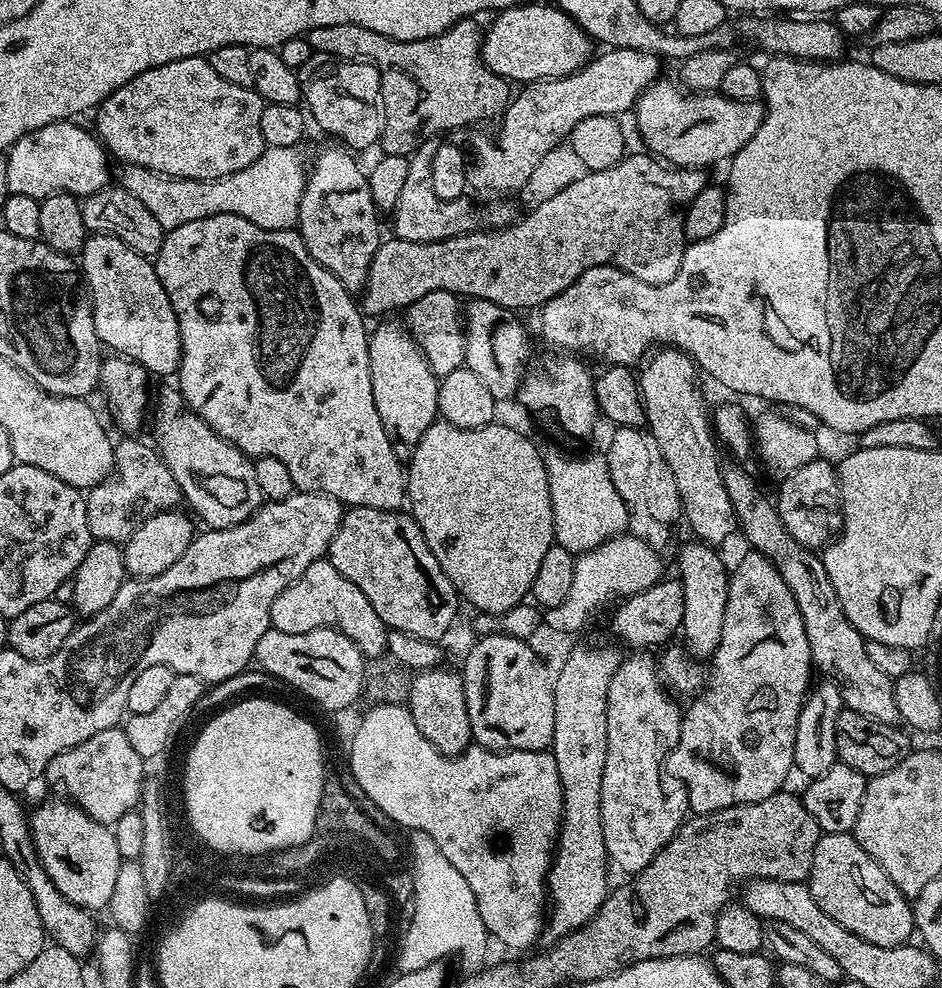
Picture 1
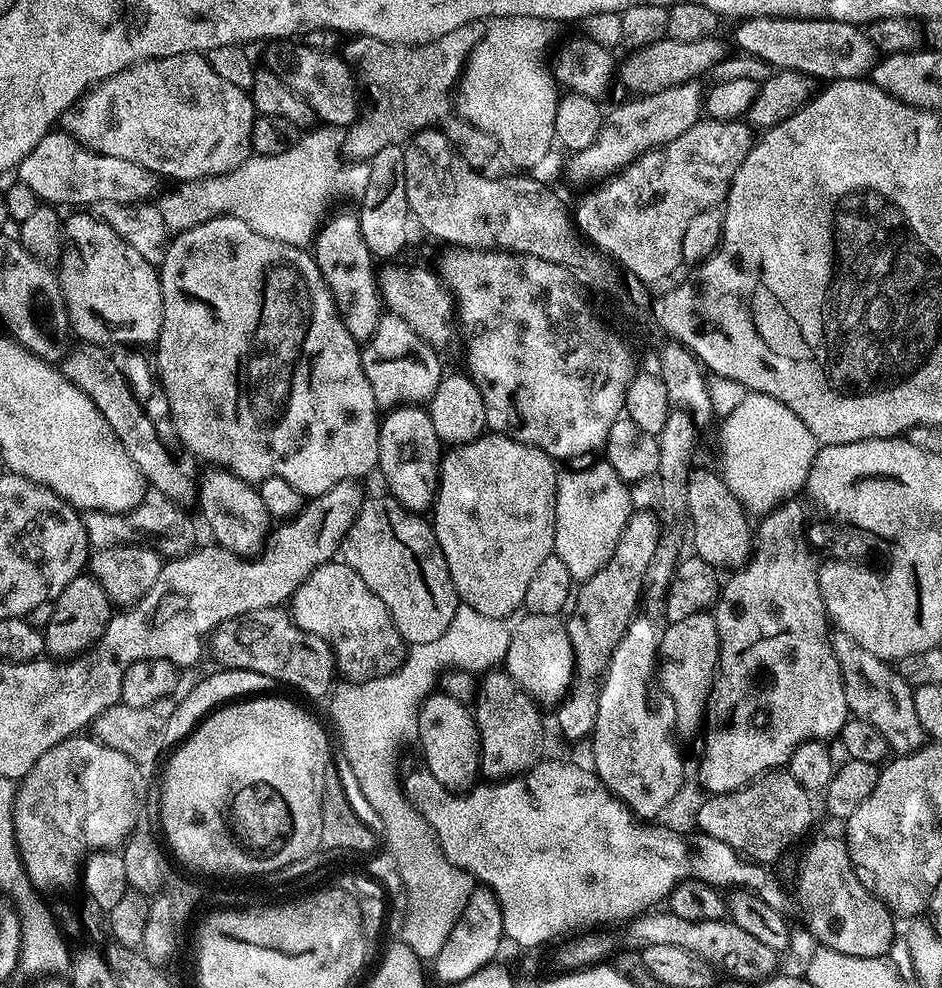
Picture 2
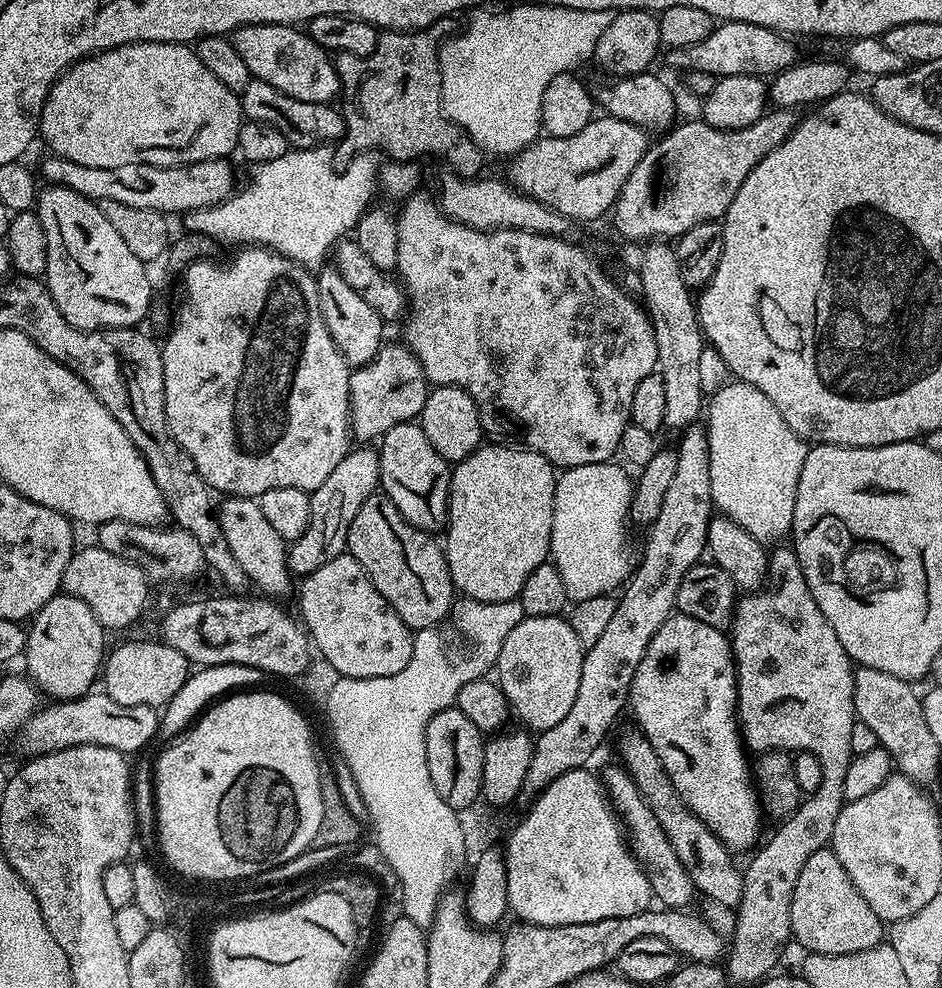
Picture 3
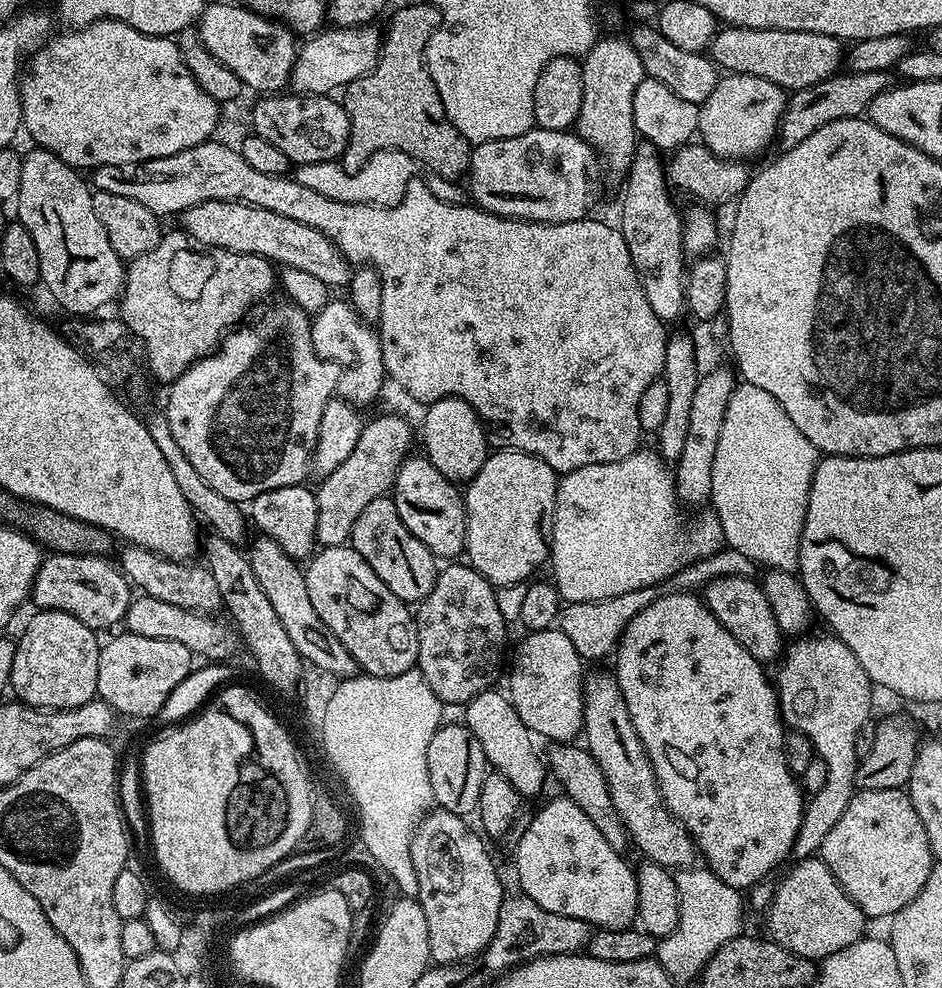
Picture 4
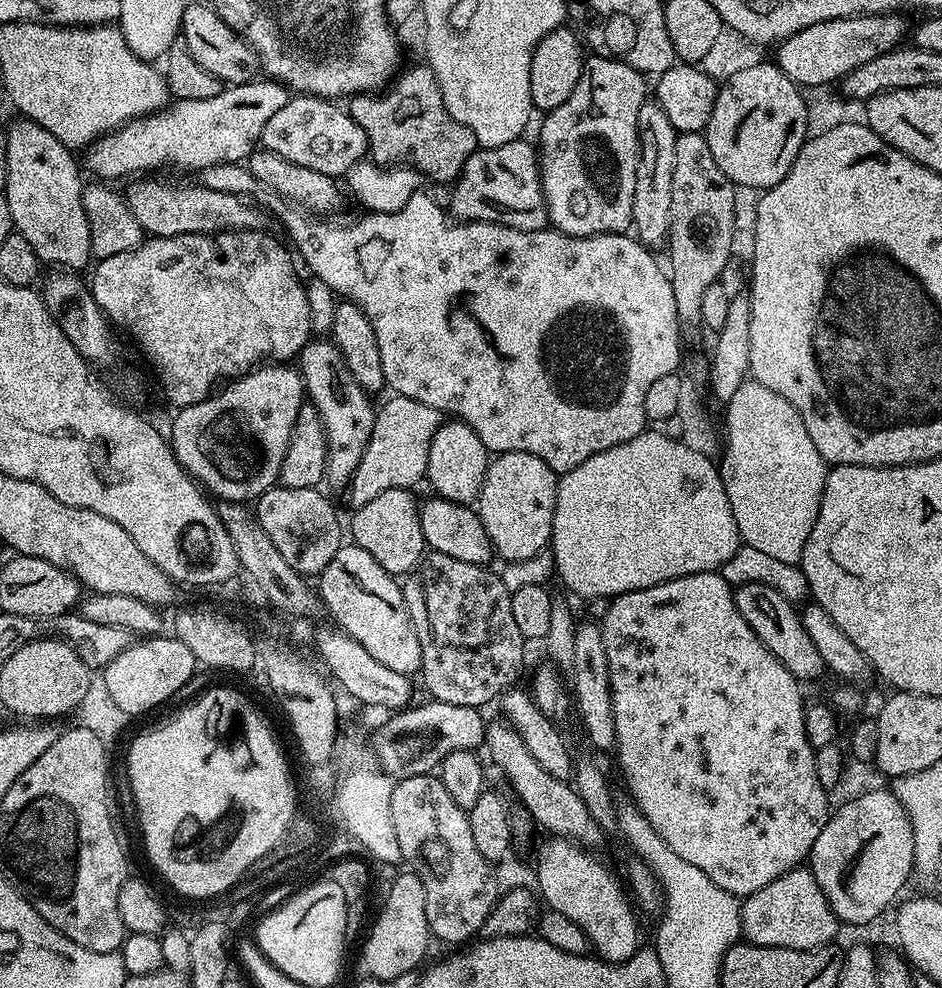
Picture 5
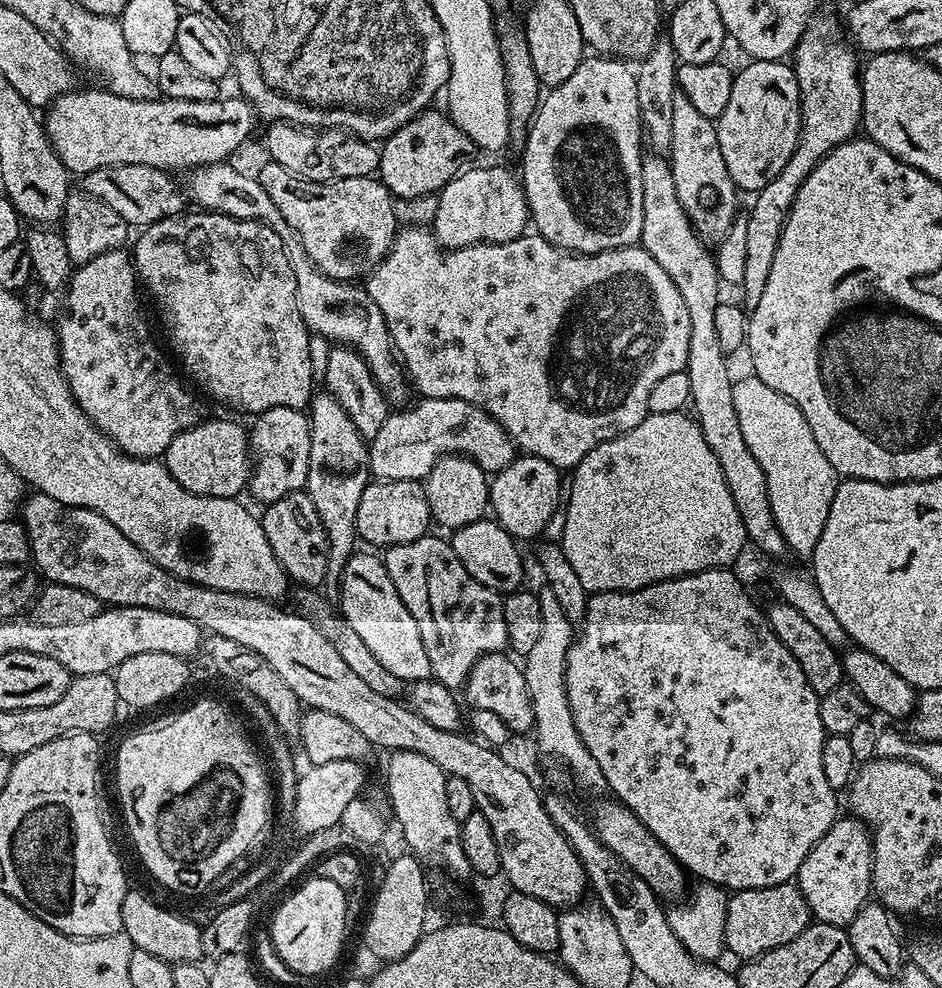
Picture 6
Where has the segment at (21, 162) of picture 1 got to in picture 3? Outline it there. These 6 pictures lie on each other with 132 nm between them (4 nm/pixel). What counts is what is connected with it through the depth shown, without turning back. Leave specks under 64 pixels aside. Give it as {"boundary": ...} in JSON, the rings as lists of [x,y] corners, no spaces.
{"boundary":[[[48,154],[45,157],[44,176],[49,185],[60,184],[82,194],[87,200],[126,202],[126,206],[138,206],[165,214],[187,214],[196,212],[199,208],[221,204],[237,187],[236,172],[224,158],[184,164],[180,168],[163,168],[149,164],[99,168],[78,166],[78,162],[70,162],[61,156]]]}

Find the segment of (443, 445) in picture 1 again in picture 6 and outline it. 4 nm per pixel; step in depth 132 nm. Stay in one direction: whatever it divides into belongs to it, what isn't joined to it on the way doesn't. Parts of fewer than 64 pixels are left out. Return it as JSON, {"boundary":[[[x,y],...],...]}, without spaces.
{"boundary":[[[527,454],[517,455],[510,466],[495,473],[490,480],[490,512],[496,523],[520,542],[538,535],[551,522],[556,507],[557,512],[561,507],[560,476],[561,469],[542,458]]]}

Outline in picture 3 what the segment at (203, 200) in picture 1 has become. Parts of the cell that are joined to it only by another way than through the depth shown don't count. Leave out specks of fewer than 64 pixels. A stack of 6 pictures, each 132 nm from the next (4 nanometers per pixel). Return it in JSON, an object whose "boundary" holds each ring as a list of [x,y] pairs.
{"boundary":[[[327,144],[317,148],[298,148],[282,154],[282,158],[274,158],[265,164],[257,164],[248,176],[248,185],[244,189],[233,191],[221,204],[209,208],[199,208],[196,212],[187,213],[183,217],[185,229],[210,236],[217,242],[225,240],[232,246],[267,246],[274,252],[281,252],[298,262],[309,272],[316,274],[325,267],[324,255],[333,251],[337,242],[355,229],[359,220],[364,217],[373,203],[372,191],[376,188],[376,164],[368,160],[365,164],[356,162],[351,165],[348,177],[339,176],[334,163],[334,152]]]}

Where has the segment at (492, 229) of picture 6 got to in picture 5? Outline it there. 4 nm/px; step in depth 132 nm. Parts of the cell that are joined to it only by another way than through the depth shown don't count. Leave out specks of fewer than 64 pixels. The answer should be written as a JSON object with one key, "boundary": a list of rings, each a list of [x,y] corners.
{"boundary":[[[521,138],[506,142],[506,146],[477,147],[451,185],[450,212],[453,217],[464,222],[479,220],[482,224],[504,224],[507,228],[517,228],[523,232],[543,232],[549,227],[548,207],[544,205],[544,191],[540,185],[540,157],[537,149],[533,145],[531,148],[526,141],[527,139]]]}

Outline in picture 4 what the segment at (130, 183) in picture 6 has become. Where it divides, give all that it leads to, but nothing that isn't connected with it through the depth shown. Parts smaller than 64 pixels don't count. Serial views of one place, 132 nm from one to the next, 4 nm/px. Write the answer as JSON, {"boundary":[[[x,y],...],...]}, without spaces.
{"boundary":[[[238,200],[234,202],[202,202],[198,206],[190,206],[184,212],[179,213],[178,220],[184,223],[181,224],[183,231],[187,232],[198,244],[208,244],[212,248],[225,248],[231,252],[245,252],[251,256],[262,256],[272,261],[273,265],[296,267],[298,270],[314,274],[314,277],[320,278],[329,286],[347,285],[353,275],[350,262],[337,252],[335,244],[327,236],[314,230],[309,224],[294,222],[294,218],[286,218],[282,214],[259,208],[253,204],[241,204]]]}

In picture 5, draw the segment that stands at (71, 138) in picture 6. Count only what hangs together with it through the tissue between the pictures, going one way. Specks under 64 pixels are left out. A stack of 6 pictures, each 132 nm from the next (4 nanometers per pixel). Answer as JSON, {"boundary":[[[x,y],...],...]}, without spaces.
{"boundary":[[[257,78],[248,81],[246,84],[234,84],[231,86],[224,87],[221,92],[214,94],[214,98],[198,98],[197,100],[176,100],[175,102],[169,103],[168,107],[153,112],[150,116],[142,116],[139,120],[129,120],[127,124],[116,129],[115,132],[107,132],[106,135],[101,136],[99,140],[95,140],[91,146],[87,149],[86,155],[88,155],[88,164],[92,167],[93,177],[99,178],[104,182],[116,182],[119,176],[132,176],[135,177],[137,174],[146,174],[150,168],[168,168],[173,164],[176,168],[196,168],[195,170],[203,170],[214,166],[215,164],[234,164],[237,162],[247,161],[248,156],[252,151],[260,144],[260,135],[262,130],[266,130],[266,122],[270,122],[270,117],[275,114],[278,110],[282,110],[282,106],[286,106],[286,102],[290,98],[289,89],[285,88],[284,85],[280,84],[271,78]]]}

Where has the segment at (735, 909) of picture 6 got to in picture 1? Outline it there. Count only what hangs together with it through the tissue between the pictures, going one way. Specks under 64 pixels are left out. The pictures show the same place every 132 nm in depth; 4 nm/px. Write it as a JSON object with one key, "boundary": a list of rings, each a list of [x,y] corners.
{"boundary":[[[830,832],[821,835],[818,846],[814,846],[814,866],[810,866],[810,874],[806,883],[812,892],[814,902],[818,902],[818,906],[822,906],[822,910],[826,910],[826,914],[830,914],[830,918],[834,918],[834,922],[838,922],[838,926],[846,926],[846,930],[850,930],[850,934],[858,934],[858,938],[862,938],[866,942],[874,942],[874,946],[899,948],[907,945],[911,941],[908,939],[914,936],[914,908],[909,897],[904,896],[902,890],[898,890],[898,886],[894,886],[894,882],[890,882],[886,870],[882,870],[882,866],[878,866],[878,862],[874,862],[874,858],[870,858],[870,854],[866,854],[866,850],[862,850],[862,846],[856,841],[852,832]]]}

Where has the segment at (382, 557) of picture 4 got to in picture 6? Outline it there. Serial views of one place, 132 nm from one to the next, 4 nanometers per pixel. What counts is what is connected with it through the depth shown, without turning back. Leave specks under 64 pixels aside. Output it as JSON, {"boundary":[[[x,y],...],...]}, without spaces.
{"boundary":[[[373,479],[362,490],[362,502],[358,502],[356,535],[376,550],[389,548],[391,544],[414,542],[429,535],[432,511],[428,505],[425,485],[418,480],[377,480]]]}

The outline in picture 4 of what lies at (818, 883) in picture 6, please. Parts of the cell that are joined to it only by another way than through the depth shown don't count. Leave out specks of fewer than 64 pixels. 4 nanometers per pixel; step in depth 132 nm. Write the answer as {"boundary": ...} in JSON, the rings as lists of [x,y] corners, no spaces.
{"boundary":[[[899,788],[860,790],[846,806],[842,818],[838,818],[834,830],[830,830],[822,842],[819,859],[832,871],[844,893],[862,909],[865,917],[891,918],[901,912],[922,890],[926,872],[925,869],[912,868],[912,856],[908,853],[908,816],[910,820],[907,791]]]}

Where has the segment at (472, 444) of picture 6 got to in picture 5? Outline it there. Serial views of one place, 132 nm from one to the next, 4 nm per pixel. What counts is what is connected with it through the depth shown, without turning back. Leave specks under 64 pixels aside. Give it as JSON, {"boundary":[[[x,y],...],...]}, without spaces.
{"boundary":[[[395,394],[389,397],[384,405],[379,405],[370,442],[366,442],[366,454],[362,454],[362,462],[358,462],[358,470],[354,470],[346,489],[353,509],[366,506],[366,502],[378,498],[382,490],[415,489],[415,484],[426,476],[430,442],[440,429],[442,413],[434,406],[426,406],[426,402],[414,402],[414,398]]]}

